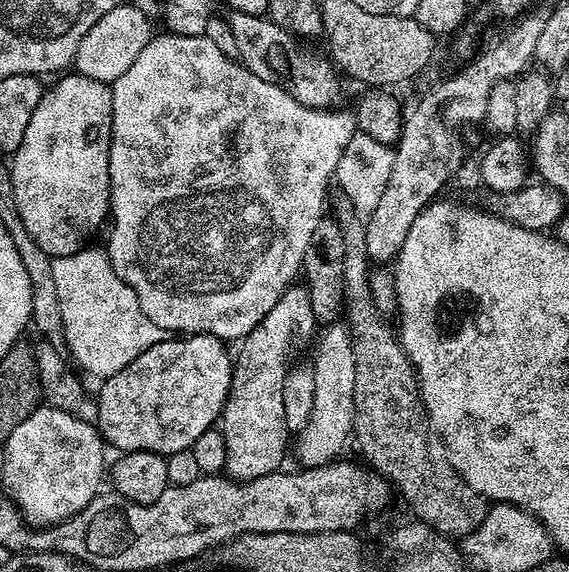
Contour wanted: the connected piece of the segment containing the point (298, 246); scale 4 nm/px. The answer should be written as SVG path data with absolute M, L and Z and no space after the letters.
M153 35L151 42L146 46L146 50L142 50L142 54L138 54L138 58L134 58L130 70L126 70L126 74L122 74L122 78L118 78L110 86L112 89L112 141L110 142L110 162L108 163L108 169L110 170L110 198L108 202L110 205L110 228L112 224L112 233L108 236L108 244L106 243L108 261L112 263L114 274L118 274L118 278L122 278L122 282L126 286L130 286L130 290L134 290L142 314L146 314L146 318L150 318L150 322L154 322L154 326L163 328L165 333L191 334L194 336L205 335L213 336L225 342L231 342L231 340L239 342L250 334L250 330L254 330L254 326L258 326L258 322L262 322L262 318L266 318L266 314L270 314L270 310L274 310L274 302L278 302L278 298L282 298L282 294L295 281L292 280L295 276L297 279L304 263L306 246L310 246L310 234L314 234L314 226L318 226L318 222L325 215L324 190L328 186L328 180L330 184L330 181L335 177L338 158L342 158L342 150L346 150L350 138L357 135L358 125L356 117L351 111L348 113L336 112L337 110L325 110L323 108L307 108L278 86L274 86L270 82L262 82L262 78L254 78L254 74L250 74L250 70L246 70L243 64L224 56L205 35L163 35Z

